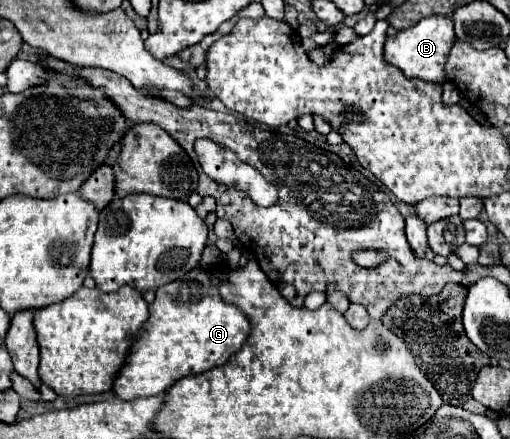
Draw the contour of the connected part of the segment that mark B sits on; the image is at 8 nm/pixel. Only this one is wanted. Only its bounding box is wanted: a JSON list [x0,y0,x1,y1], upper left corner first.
[384,16,456,84]

